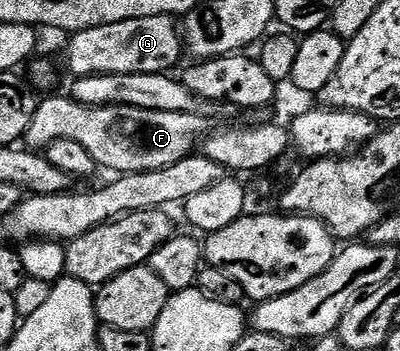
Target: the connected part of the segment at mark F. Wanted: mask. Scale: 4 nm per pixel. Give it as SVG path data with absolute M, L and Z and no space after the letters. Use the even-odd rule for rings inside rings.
M54 95L43 96L38 102L24 138L25 148L45 151L56 139L72 139L72 143L80 143L80 147L92 155L95 166L102 168L103 165L114 175L151 173L172 167L172 163L191 156L207 132L207 118L196 113L148 111L122 105L86 106L70 95L50 96Z

